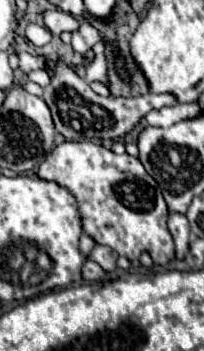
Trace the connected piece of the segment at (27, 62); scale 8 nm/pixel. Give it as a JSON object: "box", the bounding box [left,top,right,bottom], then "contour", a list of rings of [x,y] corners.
{"box":[17,51,47,73],"contour":[[[21,51],[21,53],[17,53],[17,55],[19,55],[19,69],[21,69],[23,73],[29,73],[29,71],[41,69],[41,67],[47,67],[45,57],[35,57],[35,55],[29,55],[29,53],[25,53],[25,51]]]}

